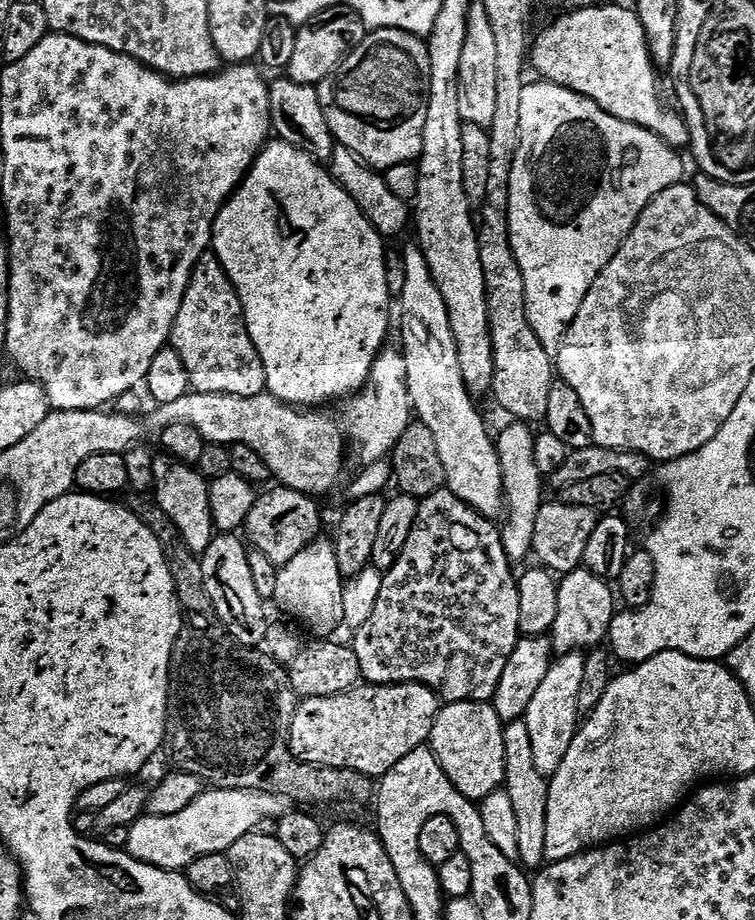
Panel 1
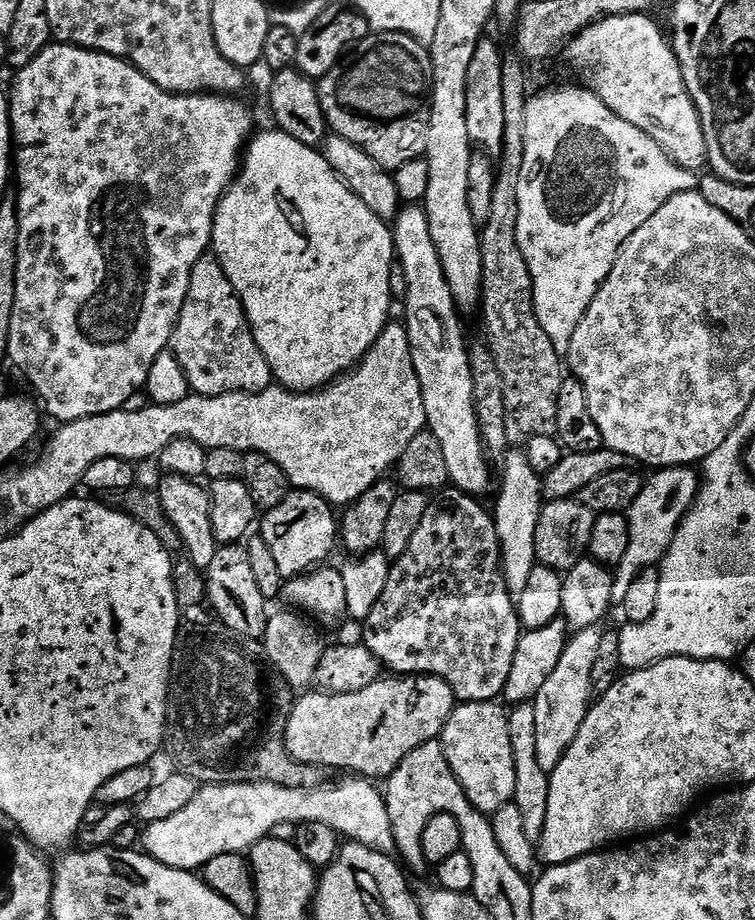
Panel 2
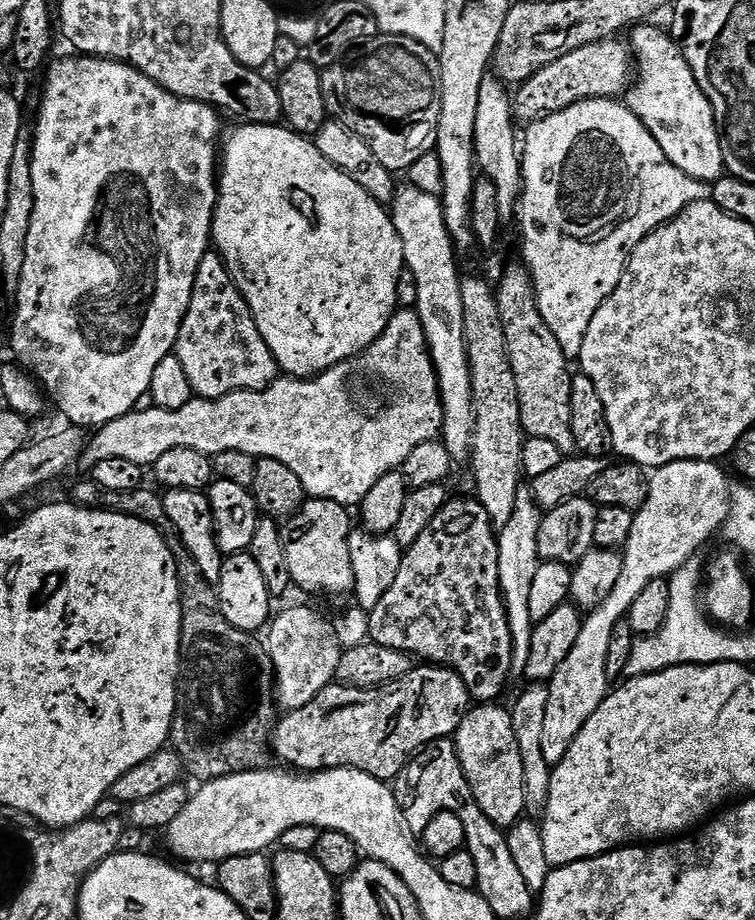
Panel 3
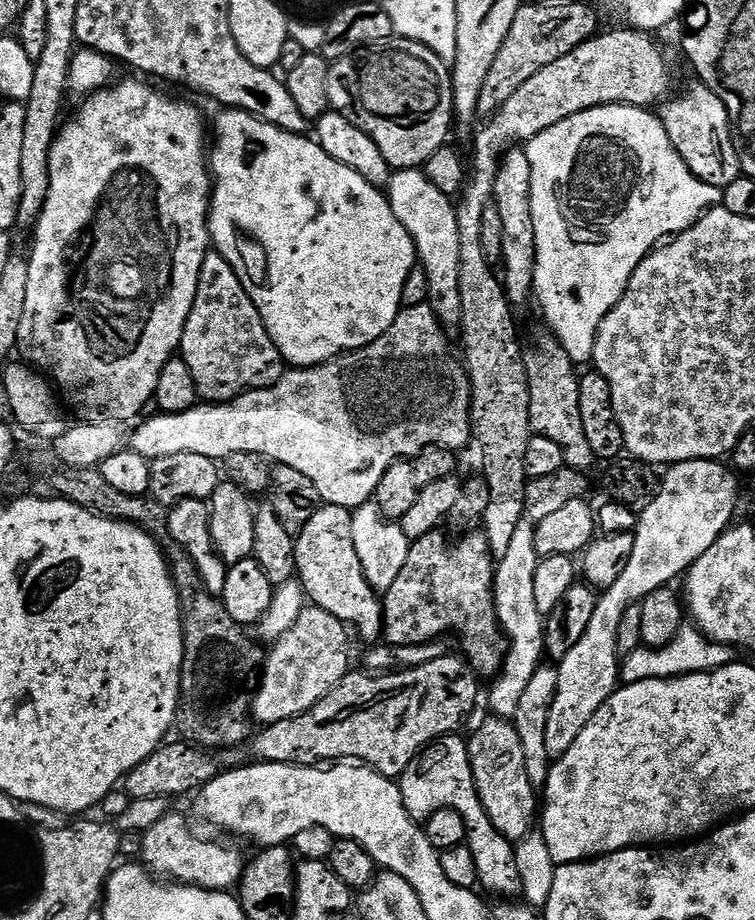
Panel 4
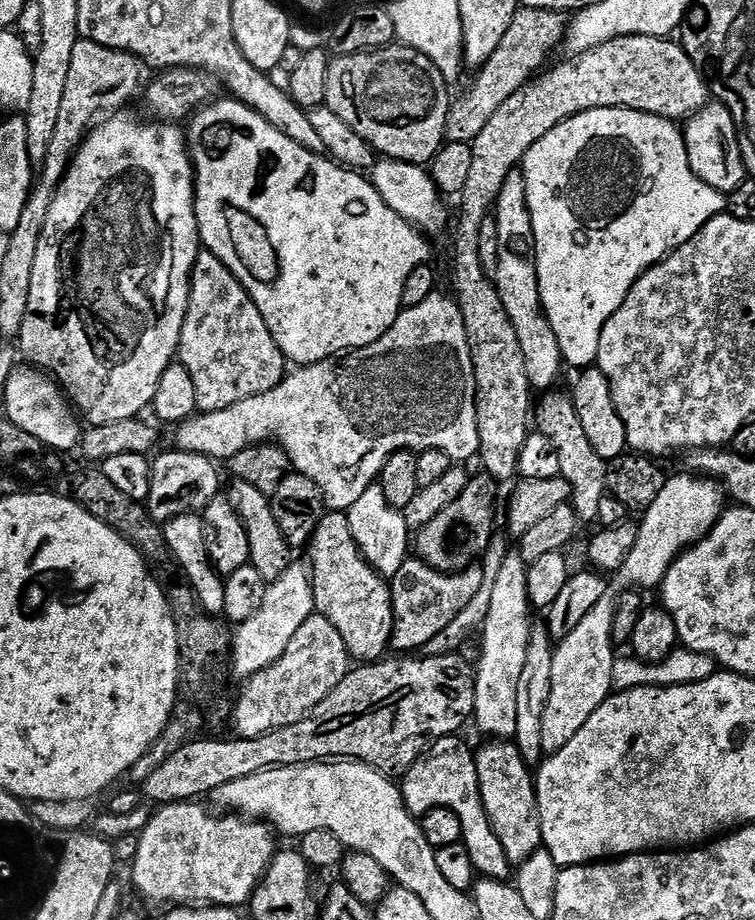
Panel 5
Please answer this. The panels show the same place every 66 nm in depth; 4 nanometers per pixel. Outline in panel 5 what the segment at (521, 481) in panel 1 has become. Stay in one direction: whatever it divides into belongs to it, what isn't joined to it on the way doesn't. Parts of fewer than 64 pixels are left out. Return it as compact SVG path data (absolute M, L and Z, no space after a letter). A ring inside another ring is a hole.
M509 554L491 595L490 612L479 633L480 661L474 664L476 706L474 721L488 738L515 737L518 726L518 678L526 666L526 654L534 621L528 617L528 565L519 554Z

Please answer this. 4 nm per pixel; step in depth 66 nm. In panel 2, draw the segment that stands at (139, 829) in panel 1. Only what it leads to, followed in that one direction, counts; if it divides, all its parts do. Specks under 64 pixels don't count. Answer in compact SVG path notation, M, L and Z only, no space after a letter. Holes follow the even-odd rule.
M368 778L348 779L352 780L340 780L337 784L325 782L318 788L287 788L270 782L210 784L201 787L196 793L194 802L190 802L190 806L185 806L179 814L173 814L170 818L149 824L143 829L143 851L171 868L196 872L220 854L247 853L259 840L268 838L270 830L280 822L294 823L297 826L303 823L322 822L322 826L330 826L349 841L365 844L379 852L395 853L396 843L390 826L390 814L381 789L379 787L376 789L372 785L375 783Z

